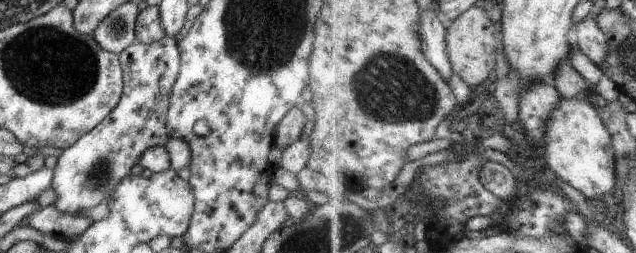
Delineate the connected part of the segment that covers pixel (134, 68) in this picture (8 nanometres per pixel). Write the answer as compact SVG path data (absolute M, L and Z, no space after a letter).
M167 34L146 44L135 39L118 53L118 60L122 69L122 92L117 105L93 129L61 150L52 169L49 188L56 193L56 198L50 206L59 213L77 216L101 202L107 203L118 181L130 173L129 169L138 163L139 156L150 147L163 146L169 138L165 120L171 88L179 69L176 39Z

